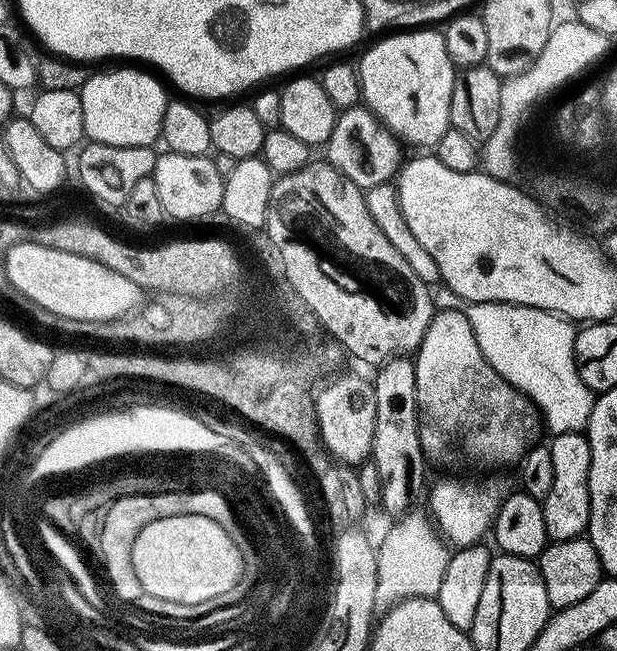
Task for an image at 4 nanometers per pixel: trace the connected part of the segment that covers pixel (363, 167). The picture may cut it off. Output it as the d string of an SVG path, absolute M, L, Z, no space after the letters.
M363 106L345 108L337 115L334 130L326 145L327 163L333 164L343 176L350 178L362 189L370 189L379 184L387 184L399 173L402 167L400 160L401 141L396 135Z

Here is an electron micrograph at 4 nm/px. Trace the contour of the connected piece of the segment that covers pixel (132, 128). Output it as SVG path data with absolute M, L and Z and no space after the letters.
M136 66L120 67L124 68L89 75L88 81L80 88L85 137L91 143L106 146L155 145L161 139L163 115L170 96L164 93L163 86L151 71Z

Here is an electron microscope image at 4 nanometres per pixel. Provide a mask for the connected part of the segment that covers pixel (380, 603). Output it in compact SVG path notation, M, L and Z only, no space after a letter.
M405 514L395 521L396 524L384 537L378 540L377 558L377 600L376 607L387 610L394 604L401 604L415 596L435 598L438 586L446 575L450 555L449 545L434 527L427 515L412 516Z

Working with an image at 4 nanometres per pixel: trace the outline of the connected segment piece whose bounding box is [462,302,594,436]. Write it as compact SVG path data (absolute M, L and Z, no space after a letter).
M465 303L462 310L474 330L474 338L478 338L478 346L486 362L490 362L490 366L494 366L494 370L498 370L498 374L502 374L506 382L513 384L519 392L523 392L535 404L542 417L543 427L547 431L549 428L552 436L567 432L584 432L587 429L594 393L579 377L575 358L577 329L573 321L557 316L555 312L538 310L521 304Z

